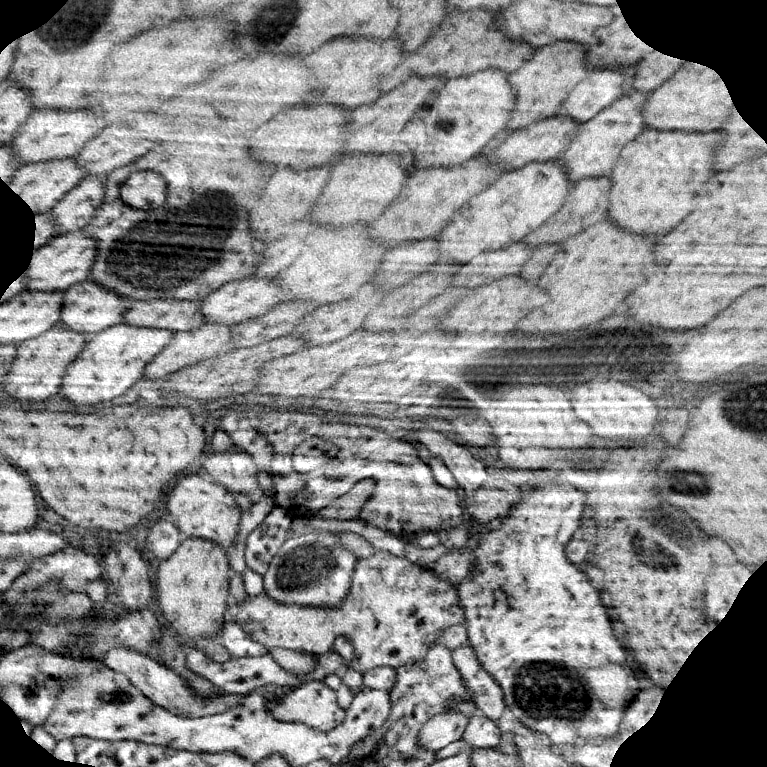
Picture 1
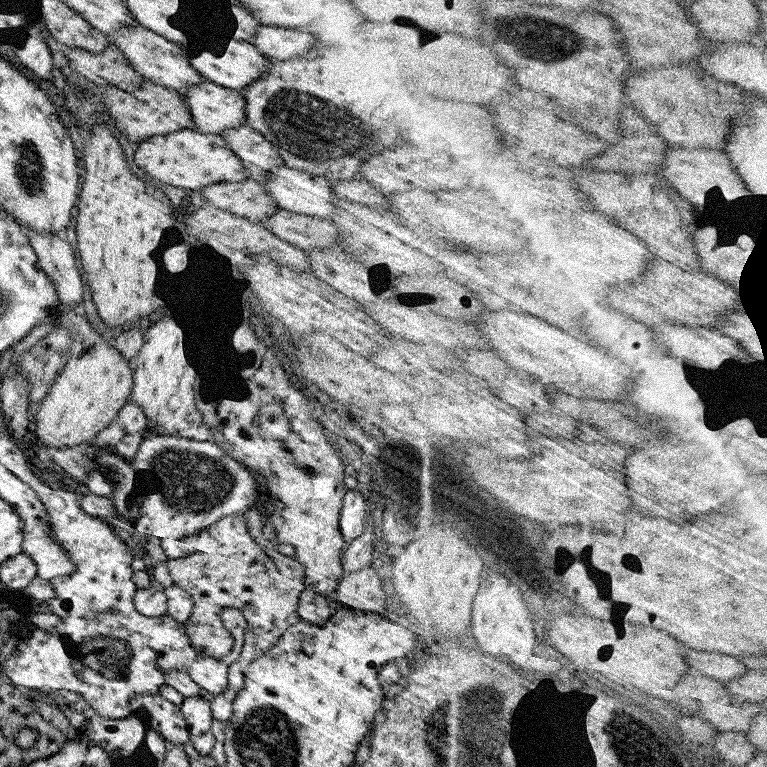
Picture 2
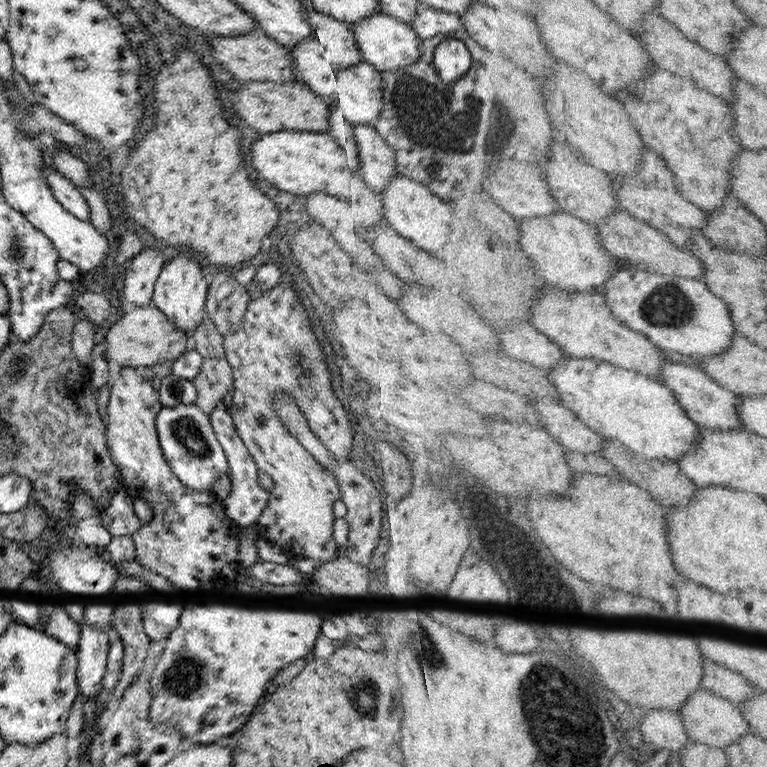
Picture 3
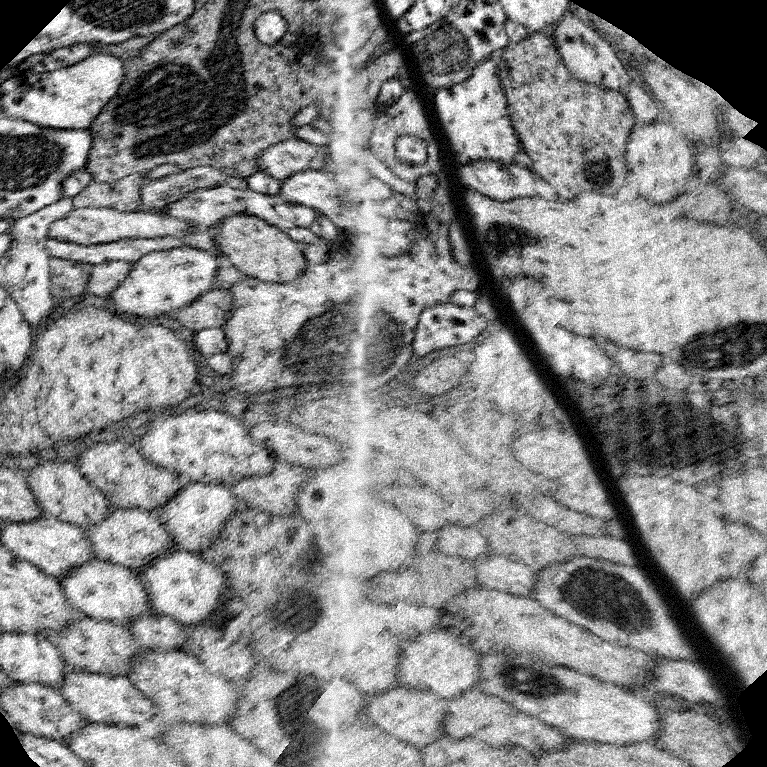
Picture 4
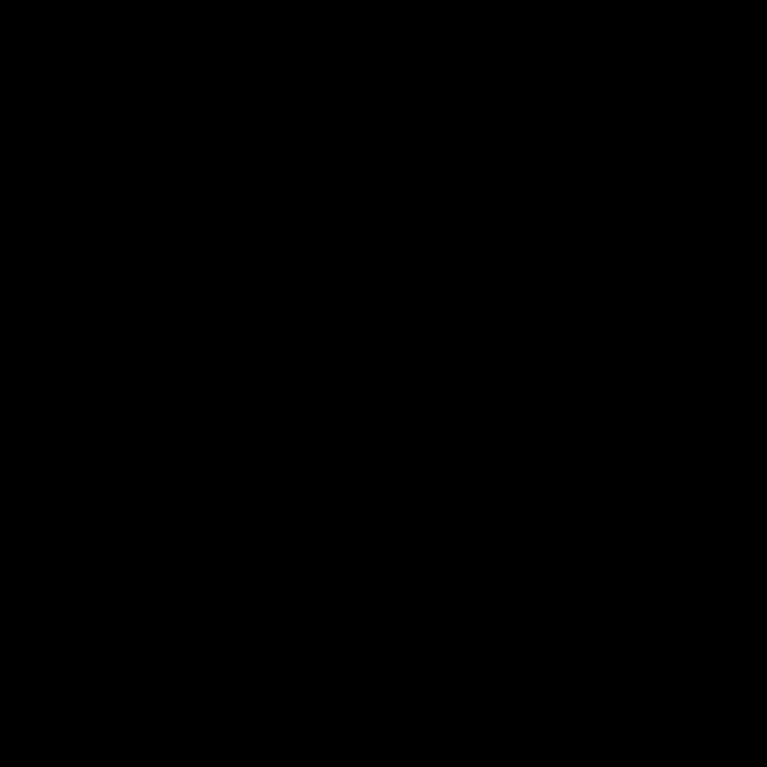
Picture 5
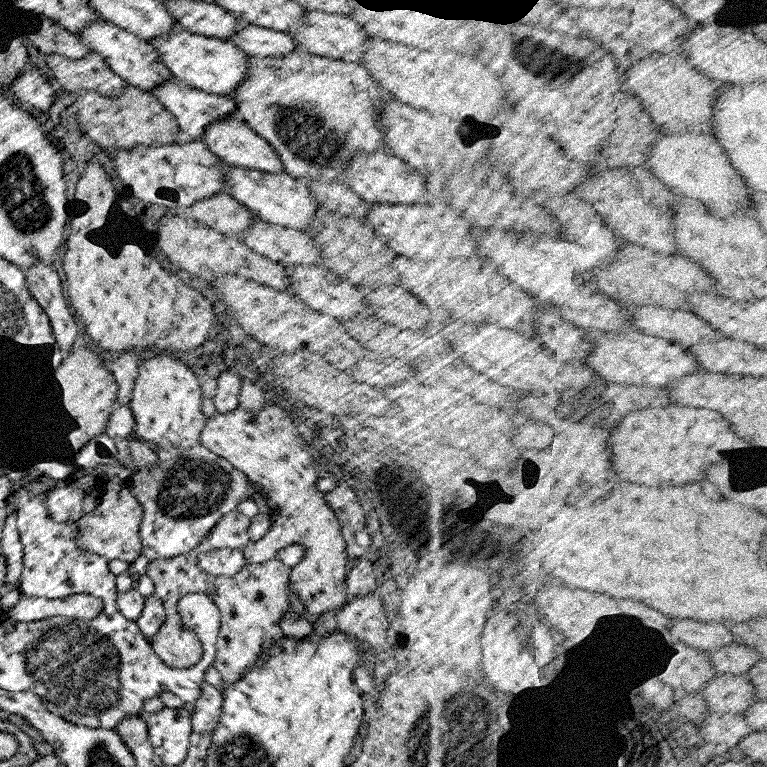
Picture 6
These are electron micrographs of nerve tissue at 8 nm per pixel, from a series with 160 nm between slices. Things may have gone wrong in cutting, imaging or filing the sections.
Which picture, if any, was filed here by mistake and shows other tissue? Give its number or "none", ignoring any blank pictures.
none

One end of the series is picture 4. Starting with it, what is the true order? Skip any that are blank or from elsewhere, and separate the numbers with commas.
4, 3, 1, 2, 6

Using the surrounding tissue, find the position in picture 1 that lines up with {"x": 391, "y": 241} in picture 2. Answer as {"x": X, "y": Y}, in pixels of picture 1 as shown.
{"x": 306, "y": 287}

